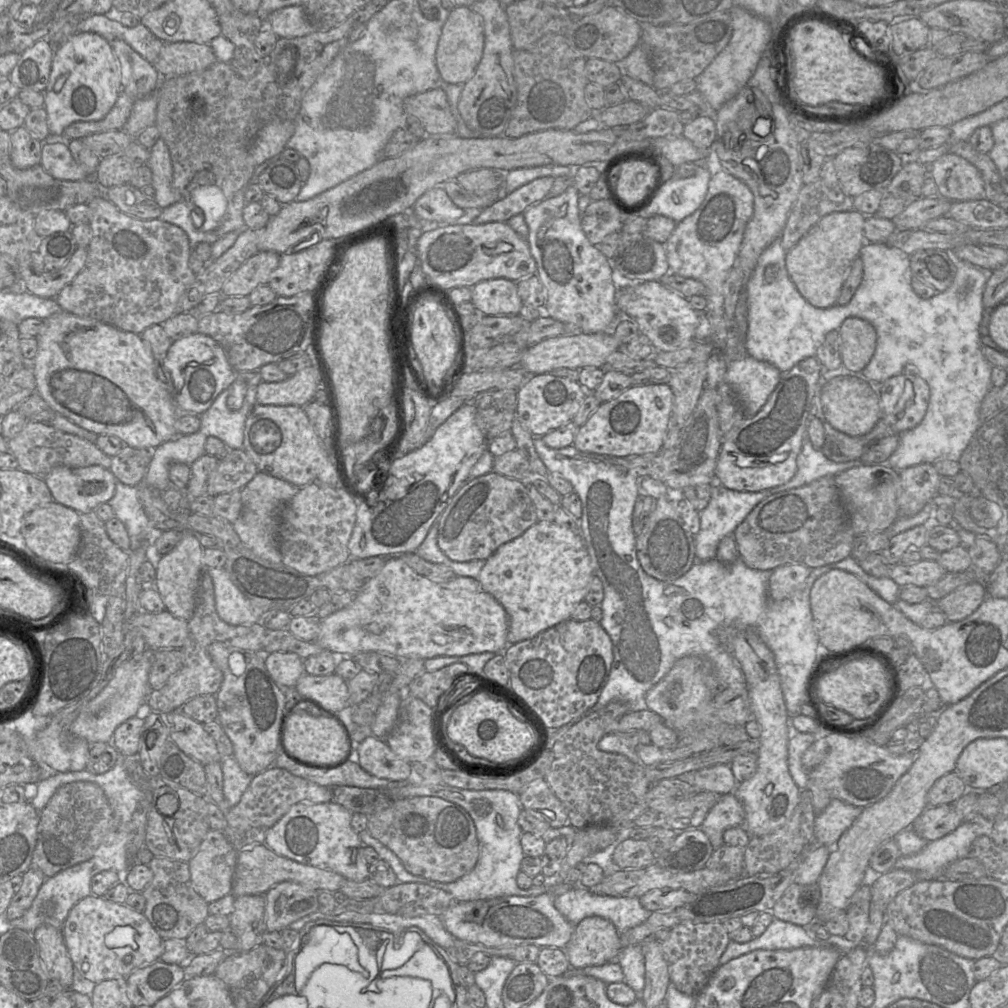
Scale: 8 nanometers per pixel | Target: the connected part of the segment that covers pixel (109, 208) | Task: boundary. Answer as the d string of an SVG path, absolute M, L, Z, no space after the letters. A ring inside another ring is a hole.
M105 196L88 203L92 211L92 240L82 271L56 296L62 310L79 317L95 319L125 332L142 334L155 324L162 324L177 313L177 305L196 274L189 267L192 252L187 233L160 219L141 220L120 211Z

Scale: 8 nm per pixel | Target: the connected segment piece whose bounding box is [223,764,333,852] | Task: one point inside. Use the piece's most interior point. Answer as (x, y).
(271, 793)

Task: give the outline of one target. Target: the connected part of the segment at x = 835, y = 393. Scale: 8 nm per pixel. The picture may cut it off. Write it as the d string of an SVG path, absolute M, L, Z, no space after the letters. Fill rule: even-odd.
M820 376L820 401L824 418L836 430L849 436L867 434L881 418L881 404L868 383L853 376L835 376L822 383Z

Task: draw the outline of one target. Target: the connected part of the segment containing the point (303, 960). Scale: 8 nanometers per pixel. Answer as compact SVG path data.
M328 925L316 926L309 931L306 943L294 960L295 989L298 994L312 972L323 963L343 965L353 972L363 973L364 978L368 977L368 972L359 964L358 948L348 933L339 933Z

